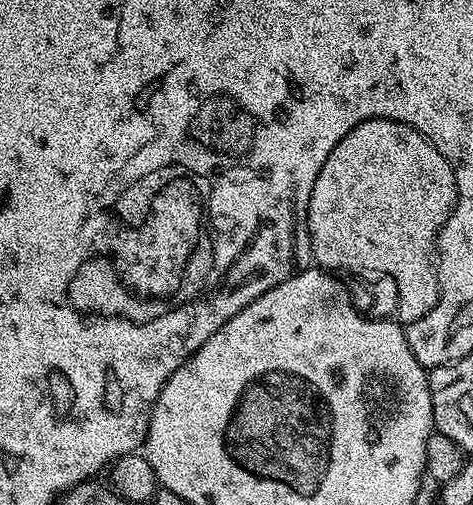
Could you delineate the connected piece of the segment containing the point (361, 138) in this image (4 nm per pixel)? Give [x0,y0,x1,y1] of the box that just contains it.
[307,120,457,326]

